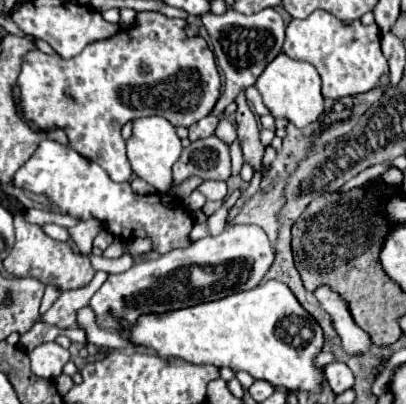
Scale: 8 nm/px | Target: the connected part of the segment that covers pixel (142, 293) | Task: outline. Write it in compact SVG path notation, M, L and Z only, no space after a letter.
M234 225L234 227L224 229L224 233L220 233L218 237L208 235L204 239L192 243L190 247L172 249L156 259L142 259L140 263L132 265L128 271L110 275L106 279L106 283L90 299L90 307L94 309L100 327L120 329L120 325L116 323L118 317L124 317L128 323L132 323L132 321L136 321L136 317L140 317L144 313L164 313L168 309L182 309L188 305L196 305L200 301L214 301L214 299L220 299L220 297L226 297L226 295L232 295L238 291L252 289L262 281L262 277L270 269L272 261L274 261L274 249L270 247L270 241L260 227Z

